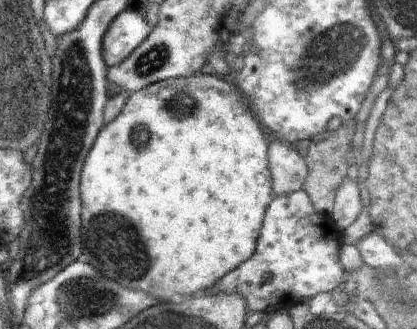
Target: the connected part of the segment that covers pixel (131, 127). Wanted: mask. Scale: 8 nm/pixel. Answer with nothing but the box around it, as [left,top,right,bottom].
[80,73,273,302]

